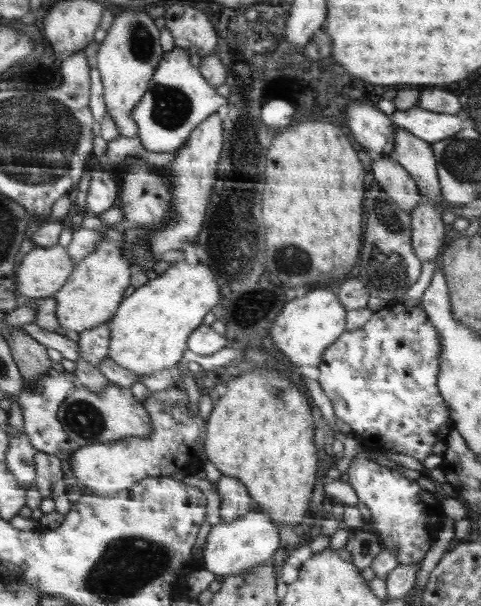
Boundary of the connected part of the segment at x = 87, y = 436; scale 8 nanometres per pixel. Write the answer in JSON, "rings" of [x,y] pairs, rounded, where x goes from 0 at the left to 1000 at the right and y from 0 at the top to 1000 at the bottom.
{"rings":[[[231,630],[204,649],[191,649],[185,642],[160,635],[143,657],[129,665],[123,693],[164,738],[191,736],[202,729],[239,729],[268,719],[301,723],[316,711],[304,677],[270,642],[256,642]]]}

